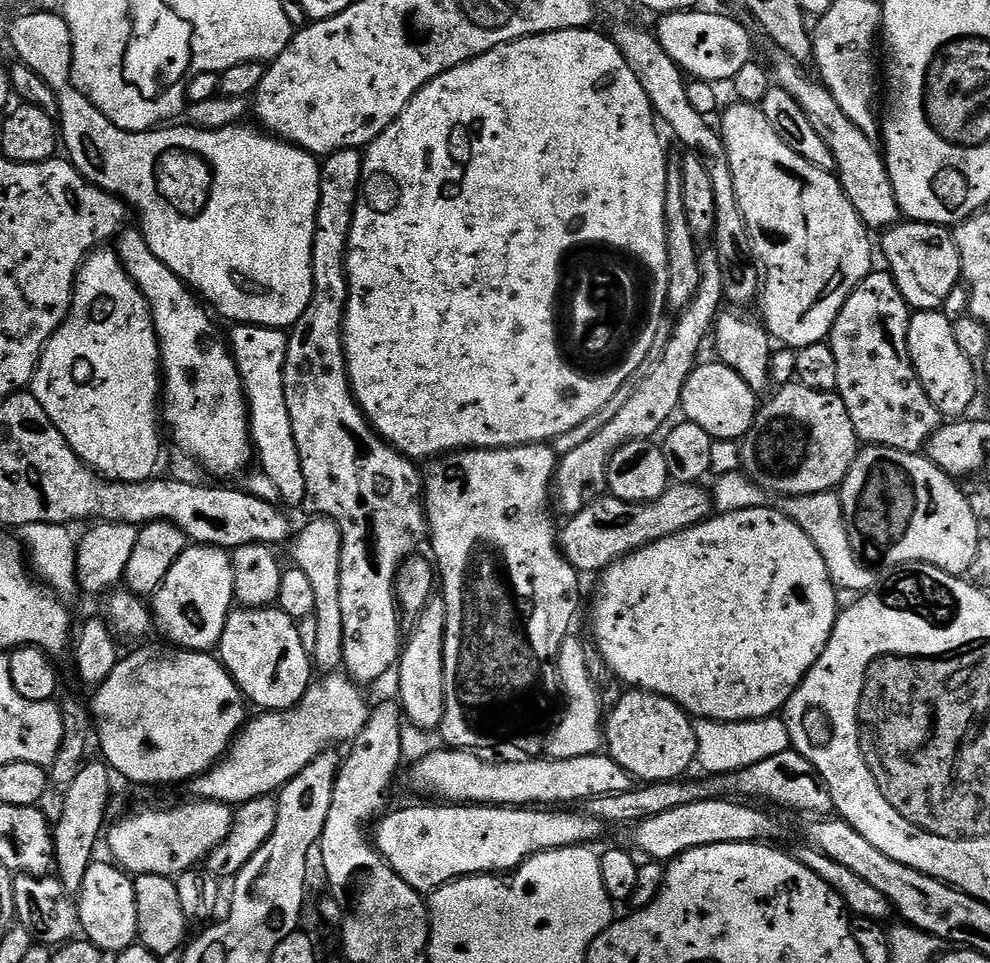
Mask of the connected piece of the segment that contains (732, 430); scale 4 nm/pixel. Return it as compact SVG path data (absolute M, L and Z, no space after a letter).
M701 363L692 369L682 390L679 411L684 412L683 419L689 424L702 426L706 434L710 434L713 441L736 440L743 441L750 430L758 411L758 396L742 382L742 378L734 370L730 370L722 363Z

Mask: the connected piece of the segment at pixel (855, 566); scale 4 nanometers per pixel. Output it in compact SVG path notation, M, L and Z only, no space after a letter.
M839 491L782 496L779 497L778 507L782 514L790 517L814 542L818 554L822 554L822 558L826 562L826 570L832 579L832 585L841 593L869 592L876 585L877 573L872 573L875 571L860 559L850 542L850 534L846 530L846 518L842 510Z

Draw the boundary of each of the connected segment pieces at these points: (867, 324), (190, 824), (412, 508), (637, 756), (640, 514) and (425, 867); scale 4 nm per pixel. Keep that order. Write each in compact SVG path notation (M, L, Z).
M873 270L842 306L838 318L832 323L830 343L834 350L834 359L838 362L836 391L839 392L842 402L846 402L846 410L850 410L854 430L861 441L877 448L919 453L932 431L940 427L942 417L920 385L908 353L909 315L909 306L902 298L892 273L887 270Z
M192 798L189 804L176 804L173 808L148 808L145 812L132 812L122 817L113 828L111 825L106 832L106 848L108 844L112 851L111 859L133 877L158 874L175 878L181 872L195 869L199 860L200 863L207 861L213 849L226 839L232 828L233 817L233 809L218 800Z
M354 148L332 152L321 163L320 201L312 247L312 297L310 306L306 306L306 314L302 314L302 318L298 318L298 322L287 333L284 388L293 436L305 474L307 507L312 507L317 517L333 520L340 531L340 598L344 635L342 668L357 684L367 686L382 679L391 668L393 671L400 659L402 613L396 602L396 571L419 549L416 547L420 539L423 536L425 539L428 517L424 515L422 503L421 469L377 434L357 406L356 396L348 381L348 363L344 357L342 335L344 311L348 305L346 257L363 165L363 155Z
M628 690L611 705L606 716L606 752L618 762L632 777L640 782L678 780L685 775L688 767L696 764L696 730L693 721L684 709L673 700L660 696L657 692Z
M673 483L658 498L644 504L619 500L605 494L580 512L567 517L568 525L558 532L558 543L564 557L572 563L577 573L599 573L615 560L645 548L647 544L678 534L690 526L702 523L713 513L712 494L703 483Z
M428 803L432 804L416 804L413 808L400 808L392 813L389 811L379 817L375 825L376 832L374 828L377 852L394 870L394 874L402 878L402 882L421 894L431 894L451 880L461 880L463 876L511 873L540 852L595 845L595 840L606 831L603 821L589 816L584 810L574 812L578 810L549 810L544 806Z

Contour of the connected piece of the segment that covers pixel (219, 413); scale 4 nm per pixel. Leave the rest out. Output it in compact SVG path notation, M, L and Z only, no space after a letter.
M125 227L120 235L115 237L115 244L115 255L124 263L130 278L146 298L152 321L156 323L156 330L160 337L163 427L167 431L168 428L172 431L172 440L177 444L175 447L196 460L205 473L232 476L235 472L242 471L247 466L248 459L253 459L254 449L249 439L249 413L244 384L230 351L229 341L224 336L220 337L220 332L212 321L213 313L201 303L197 293L193 292L184 281L178 279L153 254L148 243L144 241L144 234L139 227Z

